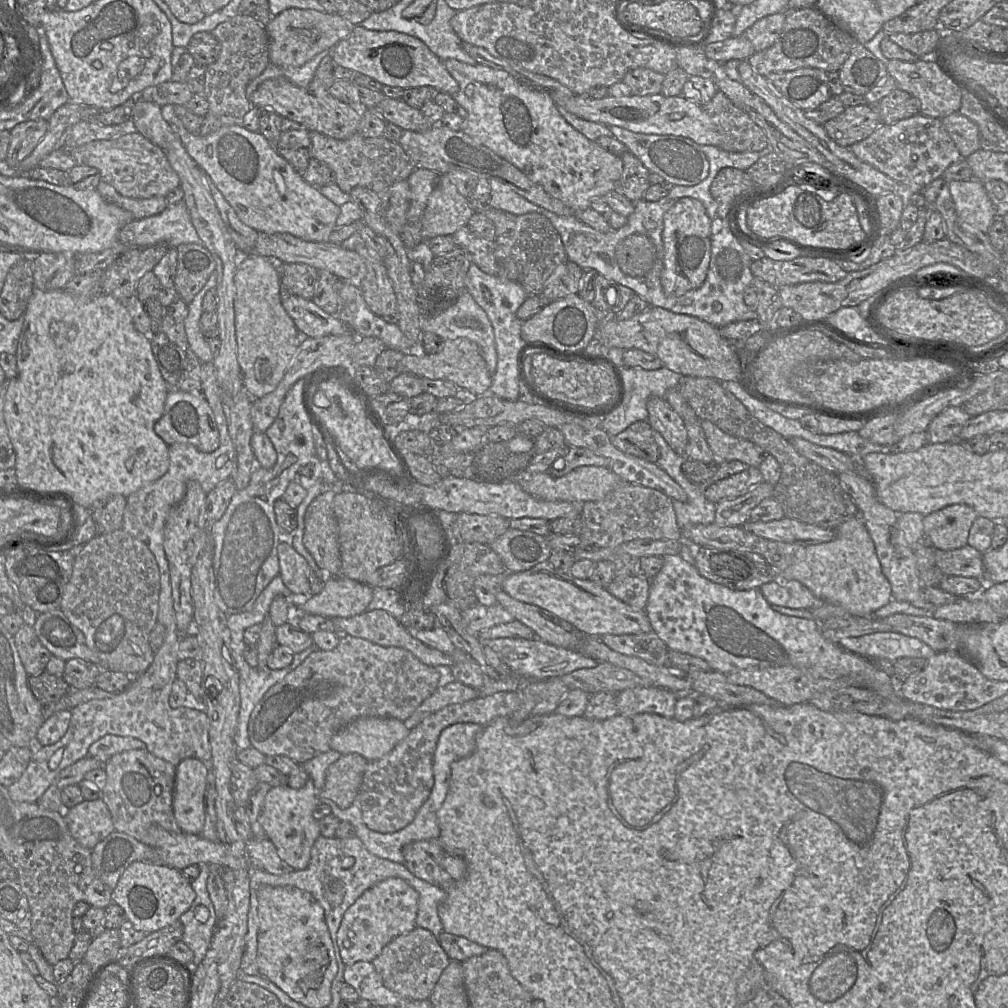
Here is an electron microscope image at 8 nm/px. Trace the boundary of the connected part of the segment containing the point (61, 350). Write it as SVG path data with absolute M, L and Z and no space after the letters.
M35 289L23 314L24 323L16 351L17 376L6 383L6 395L3 416L9 438L16 454L15 472L18 487L40 493L61 492L73 503L93 509L99 502L111 495L120 494L128 497L140 488L160 479L169 468L169 446L155 433L154 425L164 411L169 387L163 379L153 356L150 337L138 332L124 305L110 295L94 298L81 298L69 294L64 289L50 292Z

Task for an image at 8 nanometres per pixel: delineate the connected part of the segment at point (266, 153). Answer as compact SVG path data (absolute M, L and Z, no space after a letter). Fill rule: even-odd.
M167 104L162 106L161 115L163 119L169 123L173 132L178 136L189 156L197 163L199 168L211 178L212 182L221 192L225 200L234 209L241 222L243 222L248 227L253 228L258 233L288 233L308 242L329 242L329 236L336 227L336 220L340 213L340 207L327 199L325 196L323 196L317 187L308 184L304 180L304 178L293 168L293 166L289 162L287 162L282 156L279 155L275 145L267 141L267 139L265 139L265 137L260 132L248 131L241 125L221 127L217 131L206 136L194 135L186 130L181 120L177 117L177 115L175 114L174 105Z

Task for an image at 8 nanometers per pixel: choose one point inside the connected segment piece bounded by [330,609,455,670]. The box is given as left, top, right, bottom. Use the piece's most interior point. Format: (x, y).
(378, 626)

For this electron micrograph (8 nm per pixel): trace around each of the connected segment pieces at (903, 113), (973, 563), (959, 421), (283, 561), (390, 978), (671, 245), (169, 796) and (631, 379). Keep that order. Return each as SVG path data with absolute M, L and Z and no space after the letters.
M900 88L894 89L872 106L876 109L881 124L892 124L921 113L920 101Z
M966 545L962 548L936 550L936 563L945 576L962 576L982 579L984 575L983 553Z
M951 406L933 418L927 428L929 443L956 441L963 425L971 417L961 406Z
M285 542L279 543L277 552L284 585L295 595L309 596L309 574L312 569L306 559Z
M416 927L409 933L393 938L372 963L386 988L404 998L425 1000L429 999L450 961L434 934L428 929Z
M682 197L664 214L662 241L664 262L661 284L666 294L681 296L704 282L710 263L713 222L701 201Z
M137 749L113 755L102 769L107 778L101 798L110 811L116 832L126 833L152 848L154 840L148 834L151 825L173 833L182 832L173 811L176 766L152 755L147 749Z
M622 367L620 373L624 382L624 398L622 404L601 417L601 428L605 430L610 437L616 436L627 427L637 421L648 419L647 401L650 397L664 398L671 389L679 386L679 381L683 375L676 373L666 367L656 370L647 370L641 367Z

